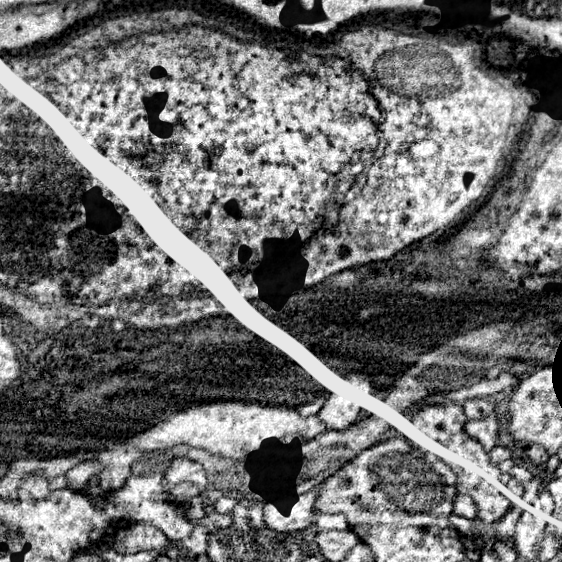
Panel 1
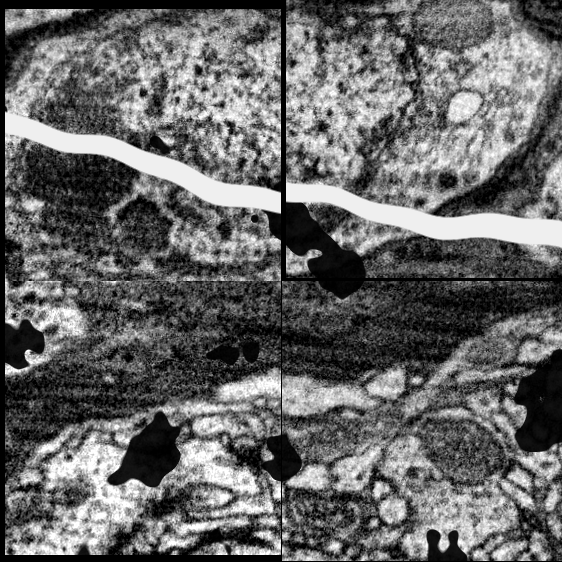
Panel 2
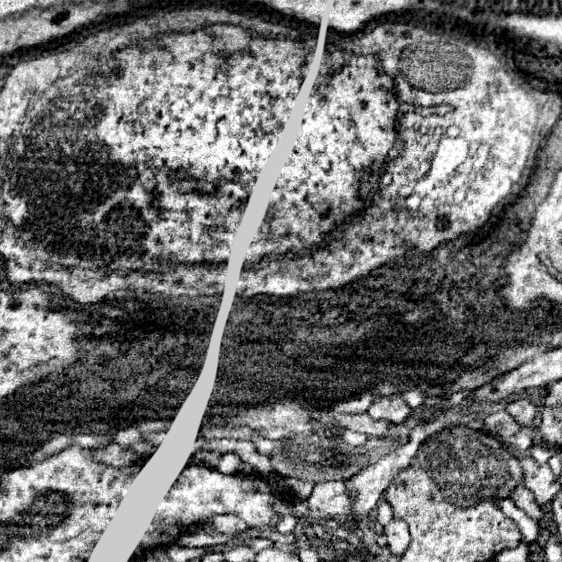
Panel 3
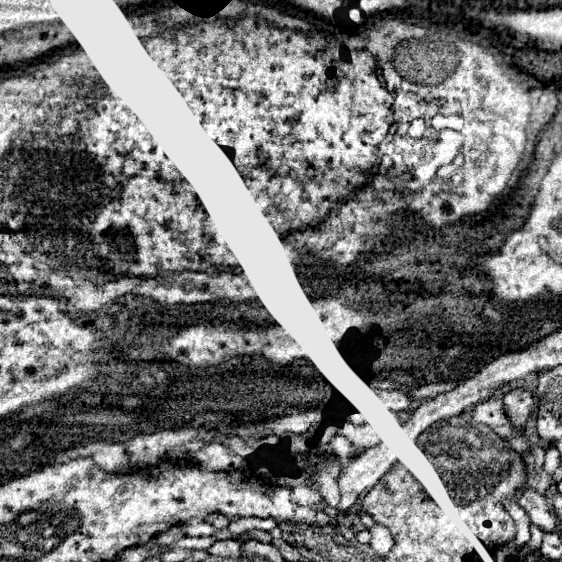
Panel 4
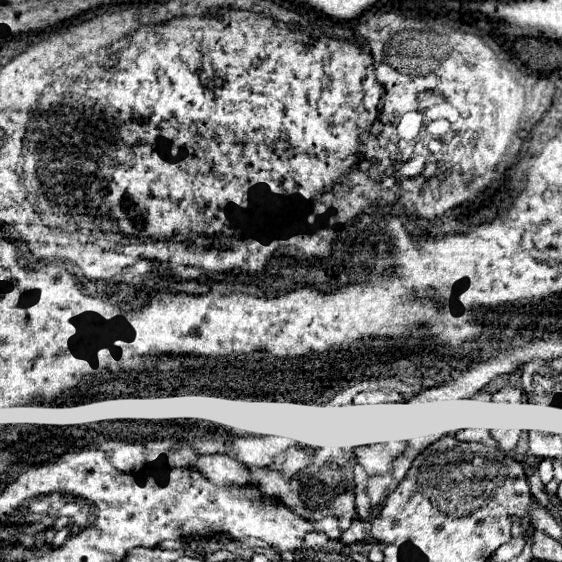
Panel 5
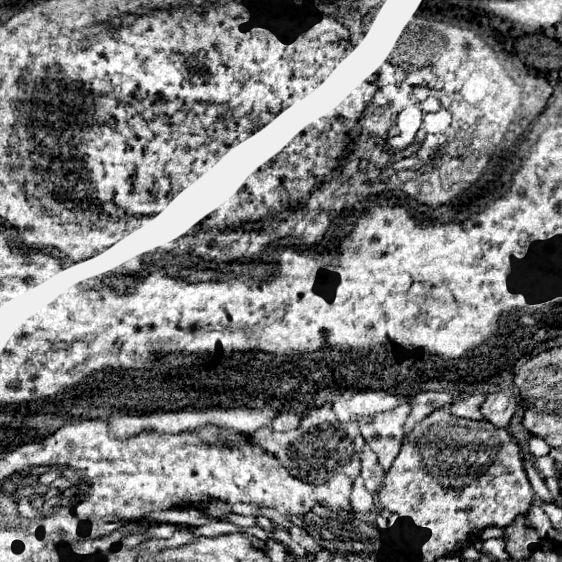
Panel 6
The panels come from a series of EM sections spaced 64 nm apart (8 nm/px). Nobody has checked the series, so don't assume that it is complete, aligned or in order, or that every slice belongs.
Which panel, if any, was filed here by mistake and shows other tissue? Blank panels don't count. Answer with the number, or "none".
none

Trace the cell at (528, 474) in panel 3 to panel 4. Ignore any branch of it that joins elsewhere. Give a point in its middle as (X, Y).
(539, 481)

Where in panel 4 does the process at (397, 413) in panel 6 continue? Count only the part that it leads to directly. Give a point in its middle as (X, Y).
(366, 437)

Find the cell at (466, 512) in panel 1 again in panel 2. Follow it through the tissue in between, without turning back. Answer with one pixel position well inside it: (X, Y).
(520, 477)

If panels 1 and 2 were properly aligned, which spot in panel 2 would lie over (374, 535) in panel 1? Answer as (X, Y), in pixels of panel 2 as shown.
(427, 500)

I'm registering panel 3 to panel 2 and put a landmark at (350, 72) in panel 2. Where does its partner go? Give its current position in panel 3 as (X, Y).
(341, 108)

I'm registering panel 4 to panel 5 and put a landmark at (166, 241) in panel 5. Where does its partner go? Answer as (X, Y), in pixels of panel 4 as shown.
(152, 270)

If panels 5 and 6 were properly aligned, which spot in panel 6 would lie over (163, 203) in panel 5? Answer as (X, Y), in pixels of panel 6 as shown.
(145, 188)

